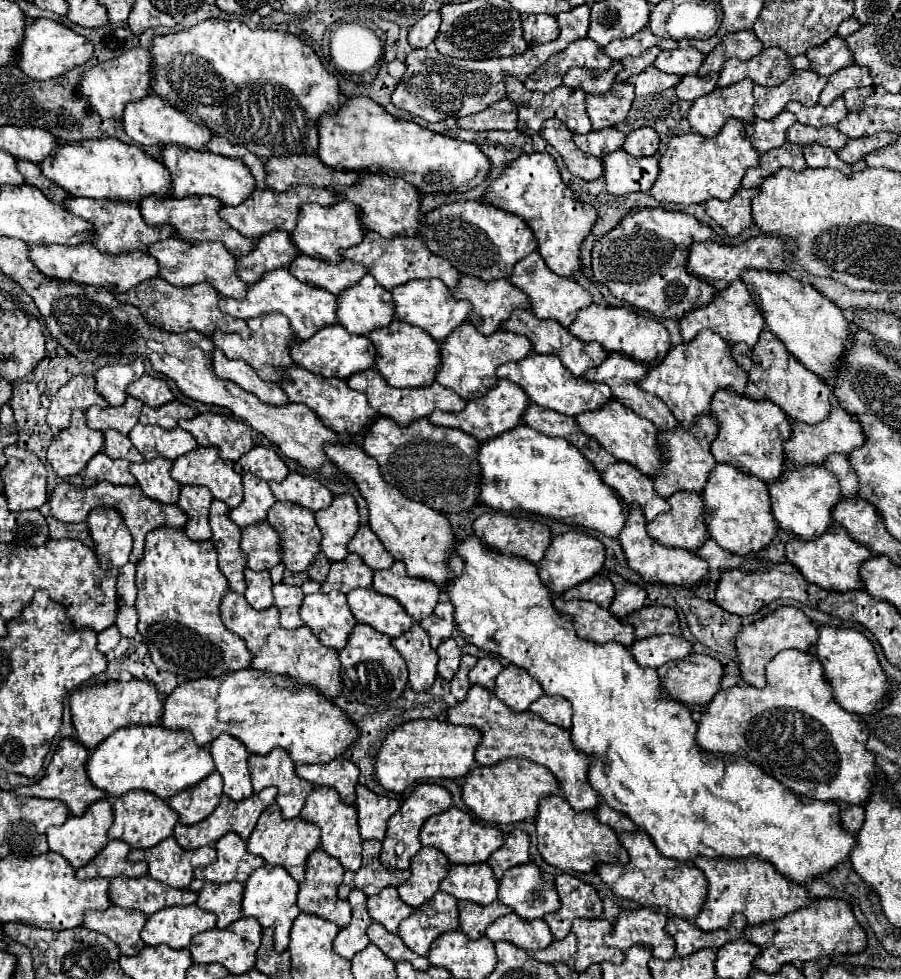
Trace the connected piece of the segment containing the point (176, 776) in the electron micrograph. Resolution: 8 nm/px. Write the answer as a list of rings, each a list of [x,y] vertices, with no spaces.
[[[159,725],[143,729],[119,729],[119,733],[107,737],[107,741],[103,741],[103,745],[89,755],[85,765],[89,781],[113,799],[125,795],[127,791],[141,789],[167,801],[215,771],[209,751],[195,745],[189,733],[163,729]]]

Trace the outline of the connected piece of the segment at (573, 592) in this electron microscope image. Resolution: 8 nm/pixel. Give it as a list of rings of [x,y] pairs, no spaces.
[[[605,575],[593,577],[593,581],[585,581],[573,589],[569,589],[563,599],[565,601],[573,601],[573,599],[581,599],[581,601],[593,601],[603,609],[609,609],[611,601],[615,597],[615,587],[611,585],[611,581]]]

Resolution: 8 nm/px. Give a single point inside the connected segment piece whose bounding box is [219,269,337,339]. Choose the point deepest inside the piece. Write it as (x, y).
(309, 309)

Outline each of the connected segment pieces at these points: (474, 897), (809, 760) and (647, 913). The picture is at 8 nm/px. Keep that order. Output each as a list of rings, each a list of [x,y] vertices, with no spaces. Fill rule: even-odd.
[[[487,863],[451,865],[447,877],[441,881],[441,891],[479,905],[489,905],[497,899],[497,879]]]
[[[795,649],[781,651],[769,661],[765,689],[739,685],[719,691],[707,705],[707,713],[701,717],[697,729],[697,743],[705,751],[741,755],[797,795],[845,805],[865,805],[877,779],[875,753],[867,749],[867,739],[869,729],[865,721],[855,713],[847,713],[833,699],[819,659],[813,653],[799,653]]]
[[[659,907],[623,909],[613,923],[613,931],[605,935],[605,943],[621,951],[633,945],[649,945],[655,957],[671,959],[675,957],[675,941],[665,933],[665,923],[667,913]]]

